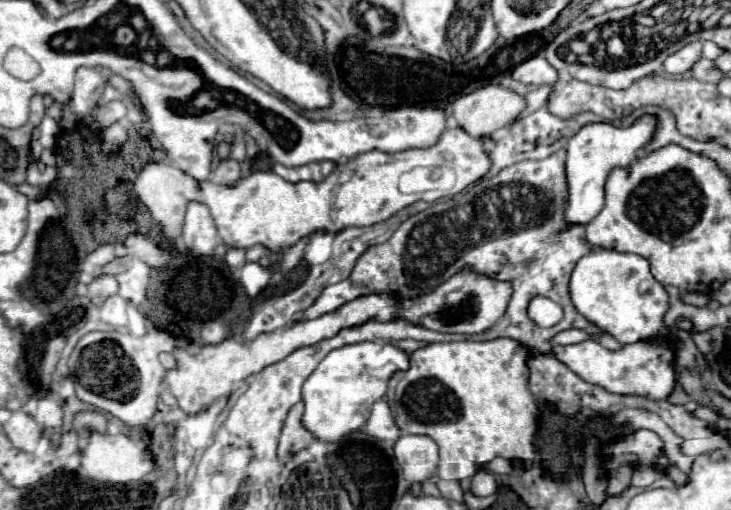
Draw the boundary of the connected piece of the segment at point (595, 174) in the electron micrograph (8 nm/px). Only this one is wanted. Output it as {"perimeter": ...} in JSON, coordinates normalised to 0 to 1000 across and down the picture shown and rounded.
{"perimeter":[[[897,224],[876,227],[865,247],[848,251],[834,239],[810,239],[796,247],[777,278],[774,349],[777,349],[777,404],[774,431],[788,439],[804,439],[826,404],[829,349],[840,329],[862,329],[873,314],[873,298],[892,275],[900,251]]]}

